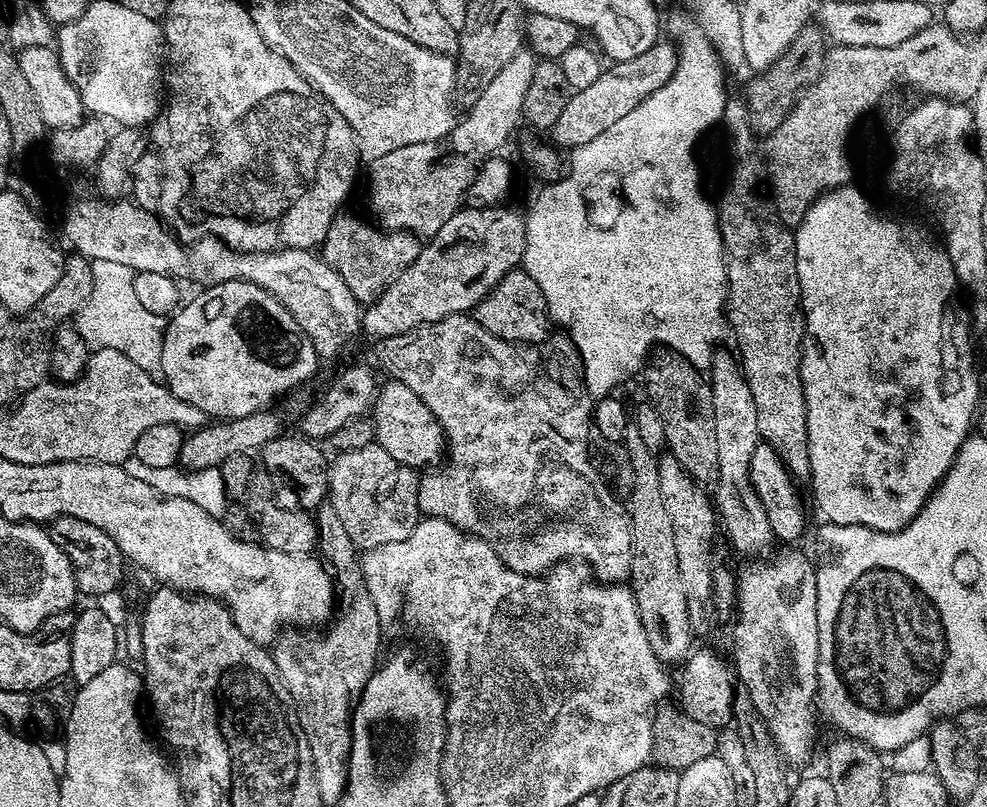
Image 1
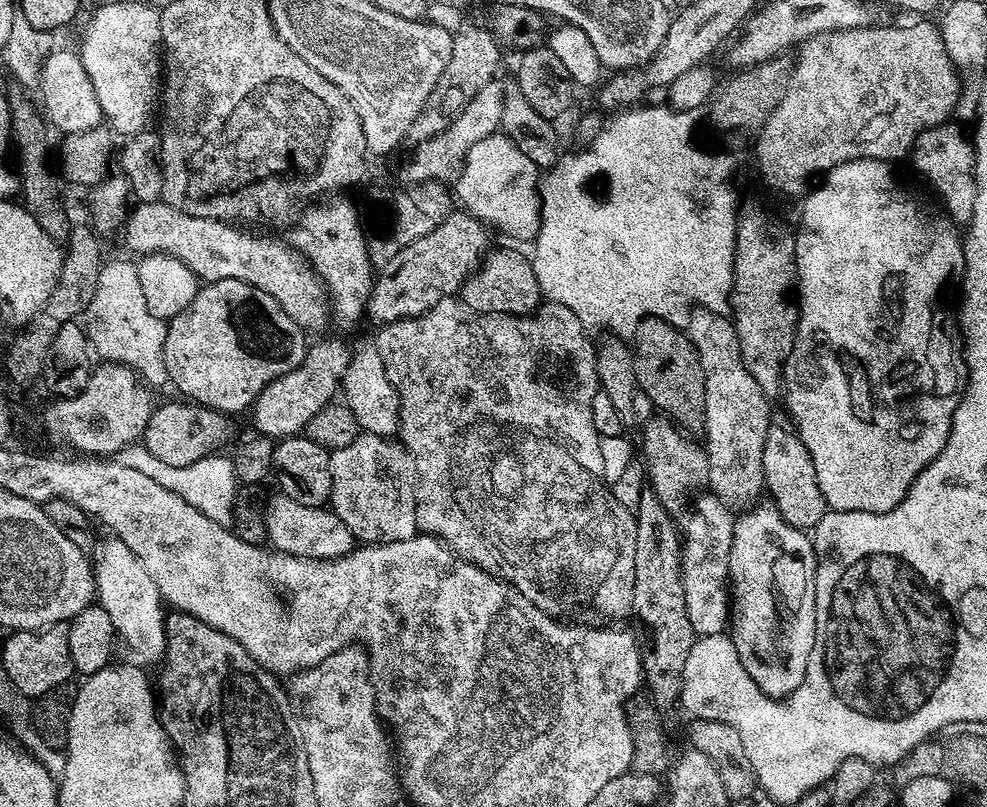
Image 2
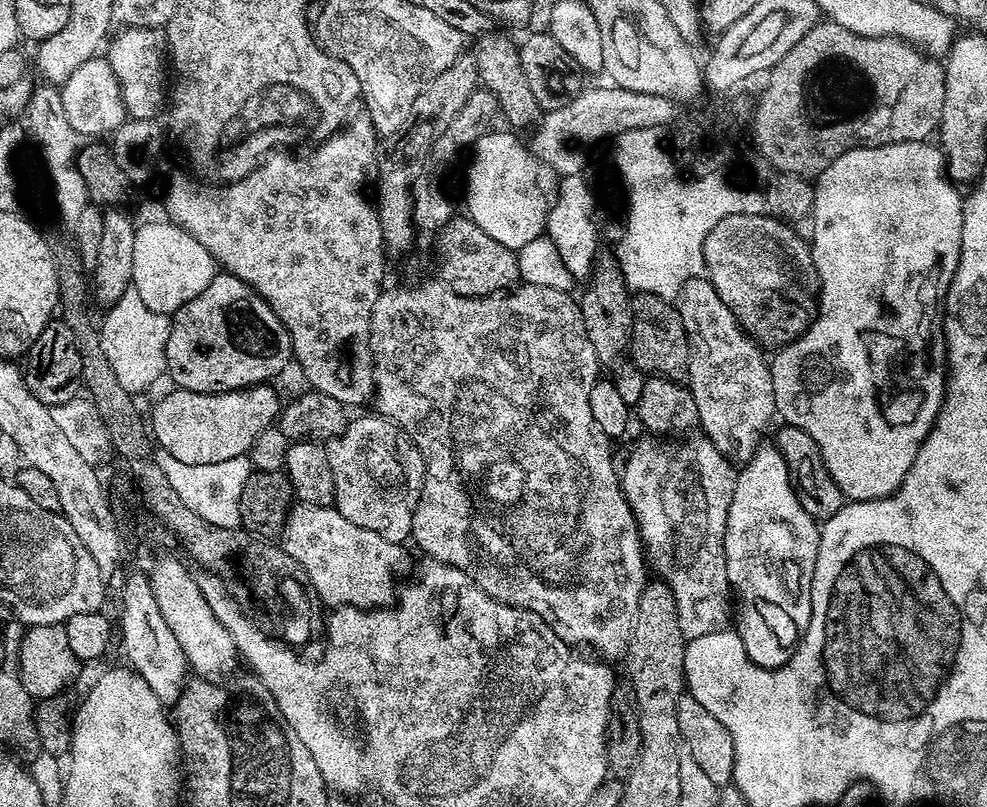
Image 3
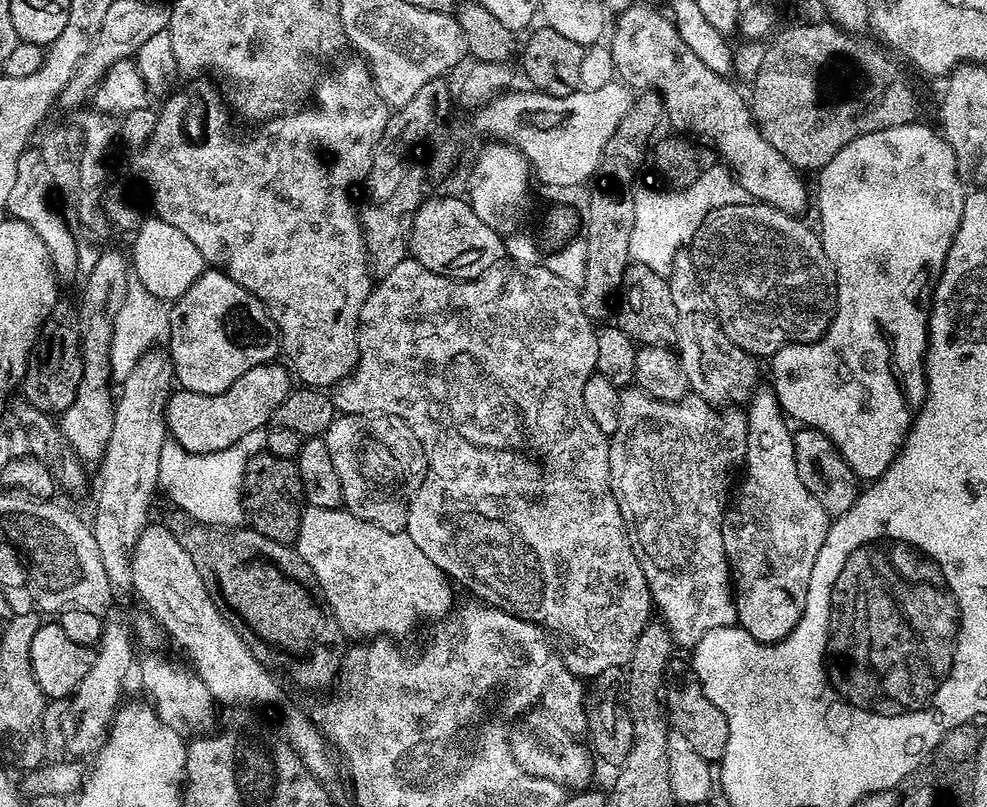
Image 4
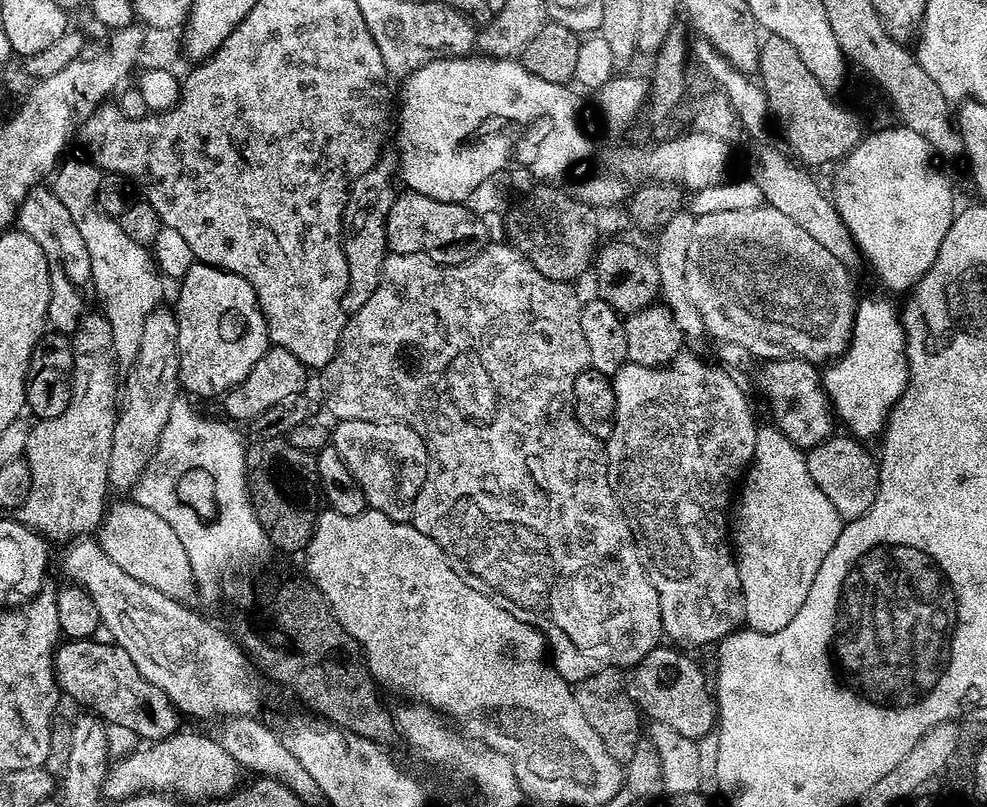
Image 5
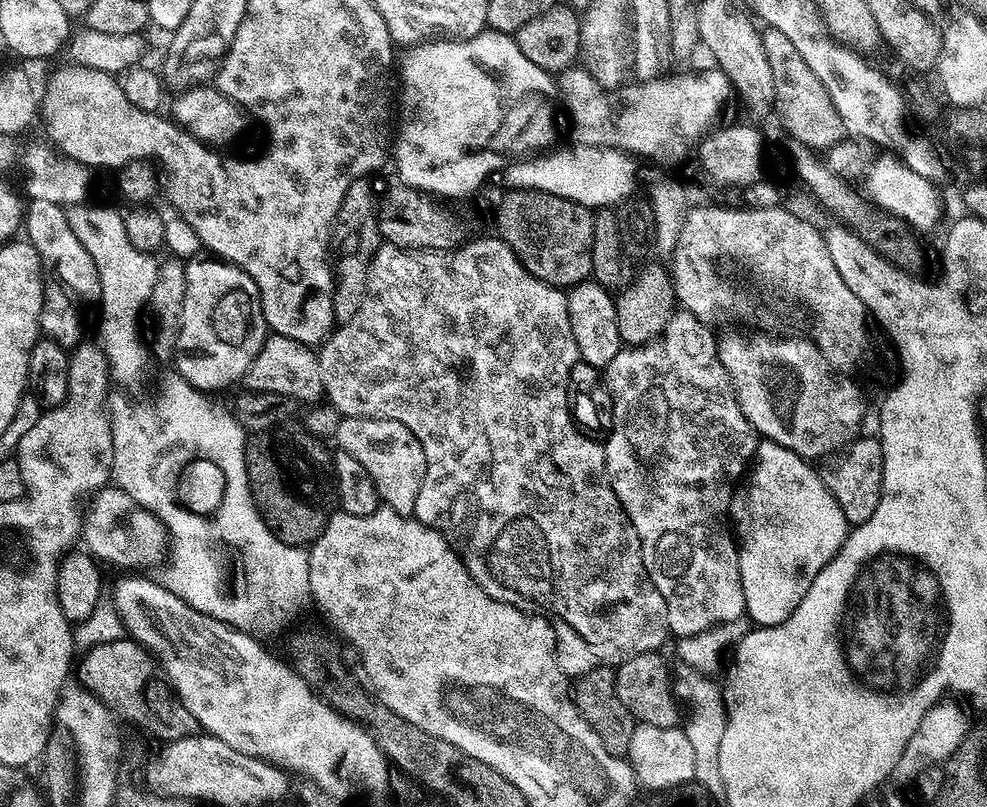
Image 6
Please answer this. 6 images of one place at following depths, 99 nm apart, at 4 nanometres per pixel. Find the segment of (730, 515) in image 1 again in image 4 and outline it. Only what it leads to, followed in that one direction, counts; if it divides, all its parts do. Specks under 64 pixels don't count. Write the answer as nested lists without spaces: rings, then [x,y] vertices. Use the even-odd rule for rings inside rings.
[[[671,267],[666,279],[670,286],[670,298],[674,298],[674,310],[678,310],[674,351],[680,357],[680,369],[686,374],[689,389],[713,406],[743,405],[757,387],[757,361],[726,338],[695,274],[684,268]]]

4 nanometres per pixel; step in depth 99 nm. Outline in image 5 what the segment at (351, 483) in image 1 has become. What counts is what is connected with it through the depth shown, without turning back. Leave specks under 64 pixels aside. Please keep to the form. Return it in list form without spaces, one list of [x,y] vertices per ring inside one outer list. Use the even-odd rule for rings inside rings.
[[[341,420],[335,427],[330,432],[331,447],[338,450],[342,462],[346,462],[350,474],[354,474],[364,495],[365,505],[371,511],[386,514],[391,520],[411,521],[412,507],[428,473],[426,442],[422,442],[422,438],[413,428],[399,424],[396,420]]]

